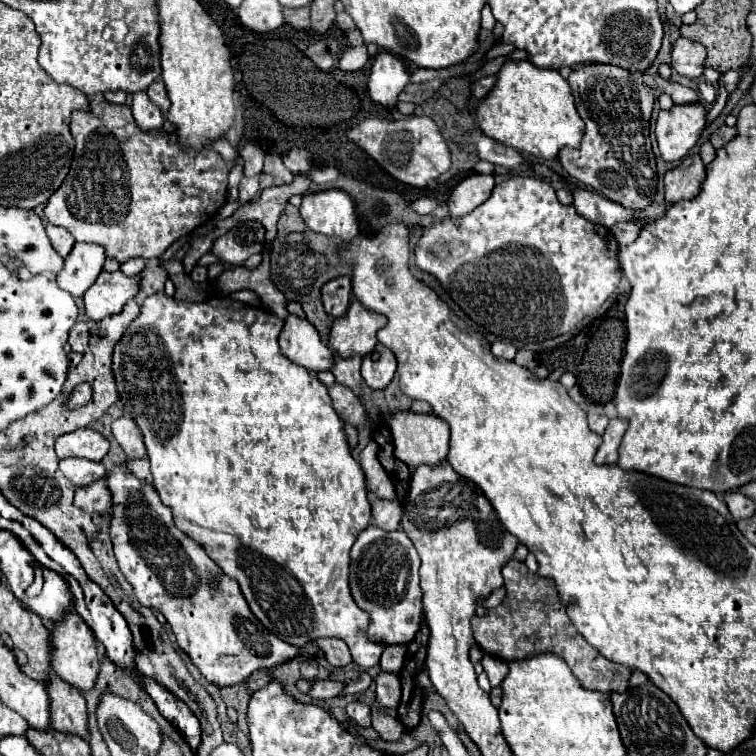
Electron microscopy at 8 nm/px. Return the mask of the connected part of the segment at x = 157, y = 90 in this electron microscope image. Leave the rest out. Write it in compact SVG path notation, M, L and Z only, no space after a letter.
M154 80L154 84L150 84L150 88L148 88L146 92L148 92L150 100L152 100L152 102L162 110L162 112L166 112L166 110L170 108L168 92L166 92L166 88L164 88L164 82L162 82L162 80Z

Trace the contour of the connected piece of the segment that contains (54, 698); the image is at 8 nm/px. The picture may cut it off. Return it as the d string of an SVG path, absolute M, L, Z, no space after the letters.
M50 672L46 682L48 698L50 698L50 726L58 732L70 732L86 738L86 702L78 688L60 680L54 672Z

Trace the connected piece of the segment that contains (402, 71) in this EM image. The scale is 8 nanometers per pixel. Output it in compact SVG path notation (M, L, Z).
M380 52L374 58L368 76L368 96L386 108L394 108L394 100L408 82L410 72L406 70L404 62L400 58L394 58L394 54Z

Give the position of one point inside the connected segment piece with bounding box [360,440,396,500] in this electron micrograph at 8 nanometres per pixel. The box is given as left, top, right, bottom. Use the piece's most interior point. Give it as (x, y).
(379, 483)

